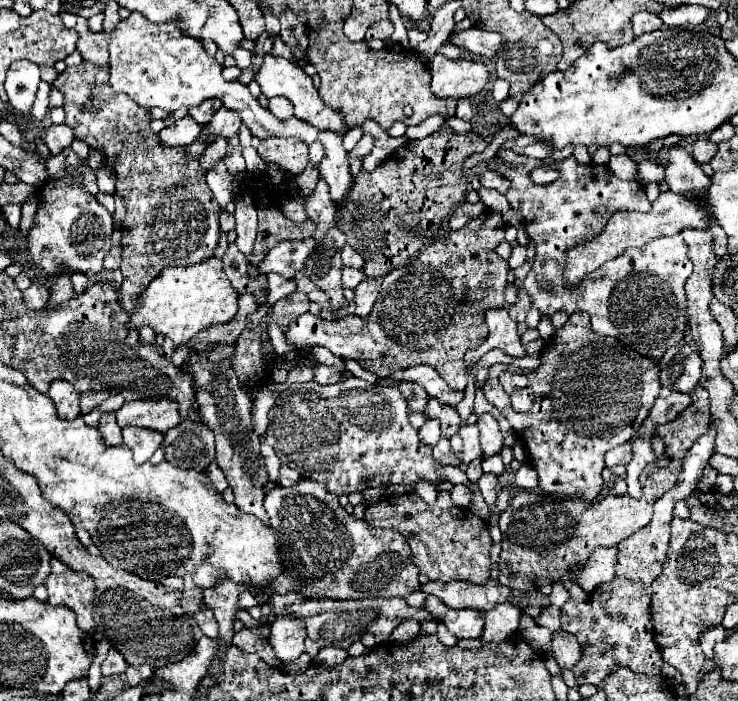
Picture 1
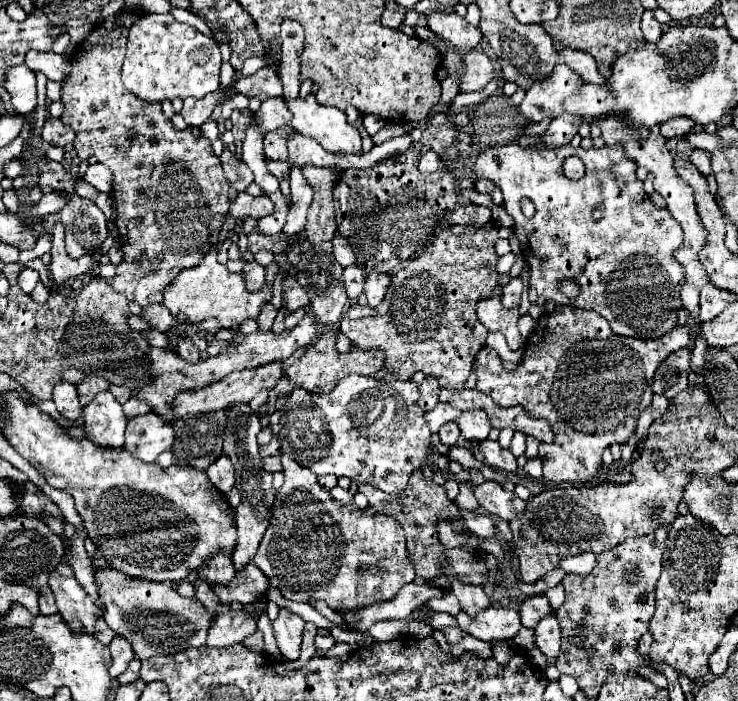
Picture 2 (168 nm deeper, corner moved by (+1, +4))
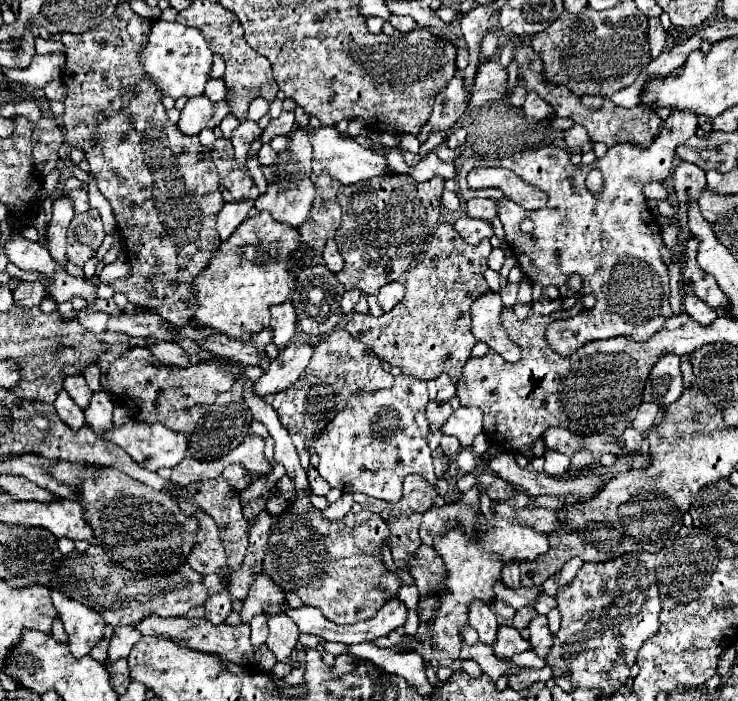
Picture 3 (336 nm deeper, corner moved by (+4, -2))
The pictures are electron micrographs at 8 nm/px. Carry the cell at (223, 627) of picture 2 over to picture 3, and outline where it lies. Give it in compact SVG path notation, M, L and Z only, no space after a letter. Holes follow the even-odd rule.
M264 572L258 574L258 578L254 580L252 588L250 588L250 594L242 606L242 622L244 624L250 624L250 620L256 616L256 614L262 614L264 612L264 606L266 604L282 604L284 602L284 592L282 588L278 588Z

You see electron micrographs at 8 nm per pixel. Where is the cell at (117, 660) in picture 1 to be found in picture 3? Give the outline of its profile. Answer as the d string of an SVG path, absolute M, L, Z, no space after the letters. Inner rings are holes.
M118 626L110 638L108 646L108 660L126 658L132 650L132 646L142 638L142 634L136 630L136 626Z

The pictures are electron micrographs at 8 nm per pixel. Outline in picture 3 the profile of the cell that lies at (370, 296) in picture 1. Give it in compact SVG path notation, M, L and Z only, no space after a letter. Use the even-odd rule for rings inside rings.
M390 282L386 284L380 292L378 292L378 302L382 306L384 312L392 310L402 298L404 298L404 292L406 292L406 286L400 284L400 282Z

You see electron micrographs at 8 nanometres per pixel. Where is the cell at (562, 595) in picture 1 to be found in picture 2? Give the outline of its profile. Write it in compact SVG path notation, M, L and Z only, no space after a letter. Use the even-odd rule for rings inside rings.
M557 584L557 586L549 588L549 590L545 592L545 596L549 598L549 602L551 602L553 610L557 610L557 608L563 604L563 600L565 600L565 592L563 592L563 586L561 586L561 584Z

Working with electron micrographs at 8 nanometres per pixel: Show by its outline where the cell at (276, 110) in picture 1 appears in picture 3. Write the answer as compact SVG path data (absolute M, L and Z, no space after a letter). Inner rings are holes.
M282 112L276 120L270 120L270 124L262 132L262 142L270 144L274 136L288 136L294 130L294 112Z

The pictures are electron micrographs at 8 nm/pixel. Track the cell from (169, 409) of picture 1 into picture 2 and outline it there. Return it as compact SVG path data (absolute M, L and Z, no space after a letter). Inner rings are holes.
M271 362L271 364L265 364L265 366L253 368L253 370L239 370L239 372L227 374L221 382L215 382L213 386L203 386L201 390L183 390L181 394L177 394L177 398L173 400L173 406L171 406L173 422L181 420L187 414L221 410L221 408L225 408L227 404L233 404L233 402L249 402L259 390L263 390L263 388L271 390L281 374L283 374L281 372L281 362Z

